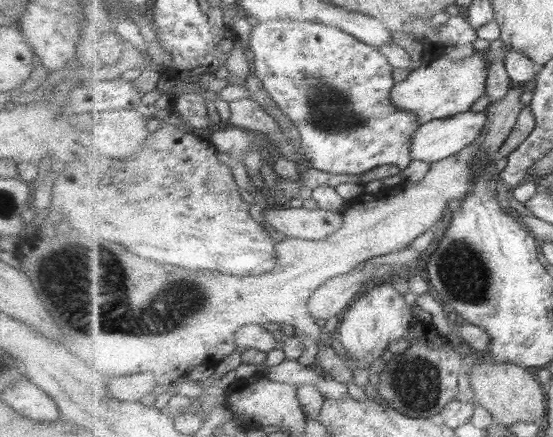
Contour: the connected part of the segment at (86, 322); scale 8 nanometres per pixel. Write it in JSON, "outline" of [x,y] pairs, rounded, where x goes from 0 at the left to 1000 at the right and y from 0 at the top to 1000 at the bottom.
{"outline":[[[929,188],[926,199],[919,204],[919,213],[915,213],[915,222],[911,222],[911,227],[893,231],[893,236],[886,233],[879,249],[882,256],[882,281],[879,281],[879,291],[875,291],[872,309],[868,309],[861,323],[854,323],[846,336],[839,336],[835,346],[828,346],[825,355],[799,364],[797,371],[779,375],[776,391],[770,396],[765,412],[759,412],[759,416],[749,416],[747,421],[734,419],[729,426],[718,428],[702,428],[680,439],[678,444],[658,446],[635,460],[627,469],[624,478],[626,483],[620,490],[620,519],[611,524],[606,533],[600,533],[595,542],[590,542],[586,549],[559,551],[537,545],[517,545],[503,556],[501,577],[505,606],[494,620],[488,620],[479,629],[420,632],[410,629],[409,625],[385,620],[362,625],[362,620],[351,620],[351,616],[344,620],[344,616],[329,616],[329,611],[315,611],[315,606],[307,606],[307,625],[304,625],[304,620],[300,620],[300,611],[289,611],[289,606],[286,606],[286,657],[289,657],[289,661],[286,661],[286,668],[278,668],[275,666],[275,616],[271,616],[271,611],[264,611],[264,597],[260,597],[257,588],[250,588],[250,584],[235,579],[224,561],[213,561],[213,556],[203,556],[203,551],[184,547],[181,565],[177,565],[177,556],[166,556],[166,565],[123,565],[123,542],[116,540],[105,524],[76,529],[71,535],[69,551],[54,551],[54,556],[36,561],[36,574],[33,574],[33,588],[36,588],[36,618],[54,634],[52,641],[60,650],[61,661],[65,661],[65,670],[69,670],[72,689],[80,693],[83,712],[98,725],[101,744],[105,744],[105,748],[108,748],[108,757],[119,767],[123,794],[127,794],[127,789],[137,789],[134,799],[137,799],[137,808],[145,808],[145,803],[148,803],[148,812],[152,812],[152,817],[148,817],[148,822],[152,822],[152,831],[156,831],[156,835],[166,835],[166,844],[177,844],[177,835],[181,835],[184,854],[192,854],[192,858],[195,858],[195,854],[203,854],[203,858],[239,858],[239,854],[251,856],[260,854],[260,849],[268,849],[278,854],[278,860],[282,860],[282,881],[315,879],[318,872],[336,860],[345,849],[347,840],[358,840],[358,835],[369,833],[389,835],[398,831],[405,817],[421,812],[429,799],[425,773],[427,757],[430,757],[430,753],[452,741],[477,744],[477,739],[508,739],[512,744],[524,741],[532,751],[537,751],[539,757],[550,762],[557,776],[566,778],[573,794],[571,815],[579,824],[579,847],[593,851],[604,872],[620,881],[627,879],[627,874],[638,867],[638,851],[622,835],[622,828],[584,778],[586,767],[582,764],[582,748],[571,739],[568,723],[564,723],[564,719],[561,719],[561,709],[557,709],[561,680],[564,680],[564,673],[575,659],[588,652],[595,641],[635,625],[646,613],[651,616],[655,606],[662,602],[665,593],[673,593],[673,588],[691,588],[691,584],[702,584],[702,579],[720,579],[729,574],[738,561],[749,556],[749,547],[756,547],[763,533],[767,535],[770,529],[778,529],[778,524],[792,510],[797,494],[803,492],[803,483],[810,478],[810,460],[830,458],[835,462],[837,458],[843,458],[848,451],[846,442],[857,432],[857,396],[861,396],[861,384],[857,384],[861,371],[857,371],[857,364],[861,364],[864,355],[872,355],[872,350],[882,350],[882,359],[886,359],[886,364],[899,364],[897,350],[904,346],[904,336],[908,336],[915,318],[922,314],[922,304],[937,277],[940,256],[944,256],[951,243],[944,233],[944,227],[940,227],[948,206],[951,206],[948,199]]]}

